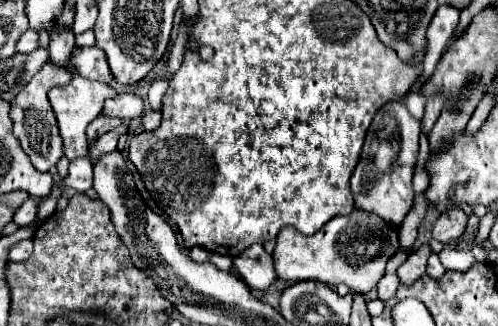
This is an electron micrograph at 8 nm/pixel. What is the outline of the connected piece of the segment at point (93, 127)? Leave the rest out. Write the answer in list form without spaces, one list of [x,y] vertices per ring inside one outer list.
[[[105,116],[95,118],[95,120],[87,126],[87,142],[93,144],[99,136],[103,136],[105,132],[109,132],[109,130],[113,130],[113,128],[117,128],[117,126],[121,126],[121,124],[123,124],[123,122],[113,122],[113,118],[105,118]]]

